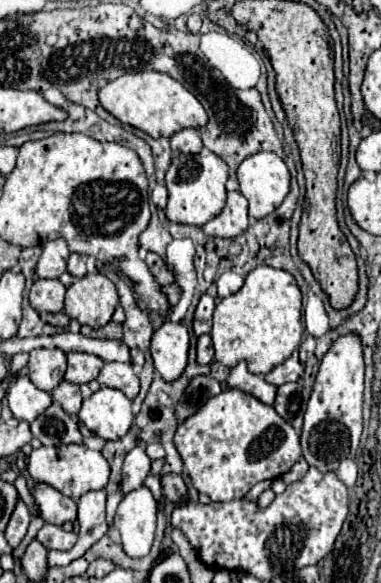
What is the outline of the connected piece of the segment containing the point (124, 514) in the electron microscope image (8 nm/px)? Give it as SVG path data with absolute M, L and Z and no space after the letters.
M146 486L124 496L116 510L114 526L130 558L142 558L150 552L156 532L156 502Z

